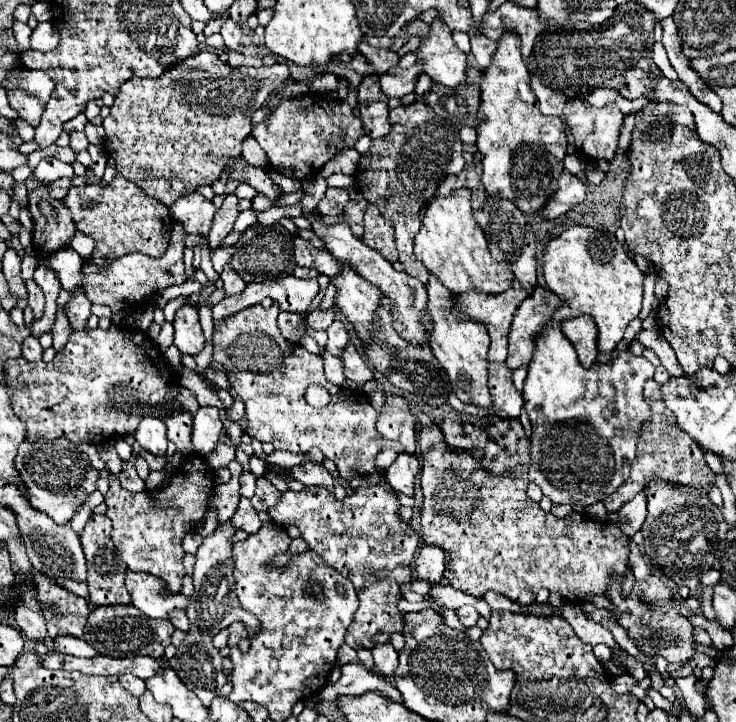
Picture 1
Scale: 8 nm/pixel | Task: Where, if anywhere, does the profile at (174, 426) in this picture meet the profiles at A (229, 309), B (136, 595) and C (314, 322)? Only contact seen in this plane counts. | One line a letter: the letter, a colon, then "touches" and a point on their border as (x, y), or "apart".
A: apart
B: apart
C: apart

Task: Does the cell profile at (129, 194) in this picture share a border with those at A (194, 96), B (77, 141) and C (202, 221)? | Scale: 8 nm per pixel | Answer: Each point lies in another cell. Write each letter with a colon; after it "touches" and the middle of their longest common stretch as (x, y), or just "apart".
A: touches (142, 189)
B: apart
C: touches (169, 214)

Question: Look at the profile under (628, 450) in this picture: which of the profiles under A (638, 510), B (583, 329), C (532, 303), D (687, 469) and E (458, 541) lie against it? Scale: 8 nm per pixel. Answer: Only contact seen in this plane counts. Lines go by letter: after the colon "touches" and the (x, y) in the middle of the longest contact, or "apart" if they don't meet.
A: apart
B: touches (574, 348)
C: touches (533, 341)
D: touches (638, 438)
E: touches (527, 474)

